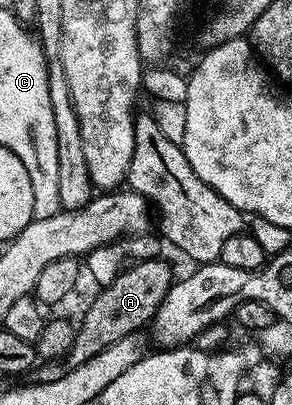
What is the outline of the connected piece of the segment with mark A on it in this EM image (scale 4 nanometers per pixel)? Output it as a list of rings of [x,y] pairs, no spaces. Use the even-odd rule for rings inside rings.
[[[162,259],[141,261],[122,269],[118,277],[112,279],[107,285],[101,286],[90,305],[90,310],[82,317],[82,322],[77,322],[74,330],[74,342],[67,351],[64,364],[42,363],[37,366],[36,375],[38,381],[51,381],[60,379],[67,369],[80,367],[80,363],[88,363],[100,351],[104,351],[112,343],[124,339],[124,335],[132,335],[145,330],[154,320],[160,303],[168,295],[170,286],[176,280],[173,273]]]

